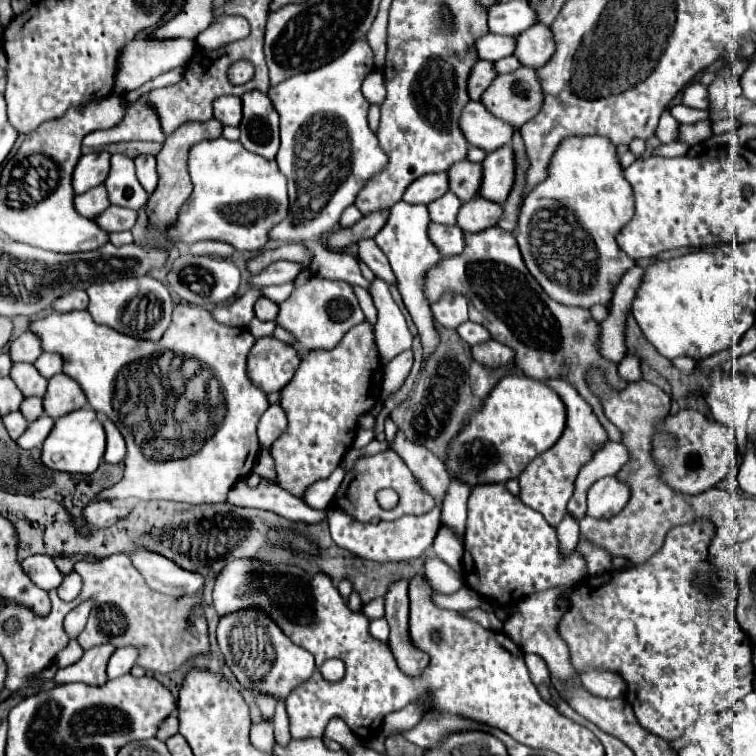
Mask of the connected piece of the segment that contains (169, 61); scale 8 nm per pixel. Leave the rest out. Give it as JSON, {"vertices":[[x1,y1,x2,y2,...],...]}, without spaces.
{"vertices":[[139,33,131,43,127,43,121,51,119,57,119,65,117,65,117,79,115,79,115,91,117,93,127,93,133,91,137,87,141,87,143,83,155,79,157,75,185,65,191,57,195,55,195,41,191,39,167,39,167,41,153,41,147,39,143,33]]}

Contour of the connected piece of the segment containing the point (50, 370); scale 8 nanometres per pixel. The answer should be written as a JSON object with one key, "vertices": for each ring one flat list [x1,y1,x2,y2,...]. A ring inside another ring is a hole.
{"vertices":[[43,353,43,355,35,361,35,367,39,369,39,373,41,373,45,379,51,379,53,375,61,373,61,369,63,369,63,359,61,359,57,353]]}

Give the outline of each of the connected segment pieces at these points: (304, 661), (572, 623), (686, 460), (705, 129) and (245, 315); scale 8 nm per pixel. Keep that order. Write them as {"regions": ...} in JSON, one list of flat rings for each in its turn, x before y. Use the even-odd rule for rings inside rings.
{"regions":[[[245,609,243,613,221,617,217,627,217,643,221,647,221,653,225,655,225,663,235,673,237,681,253,691,271,693,285,699,315,671,311,653,295,645,283,631,279,631,279,625,275,625,275,621,267,617,267,613,259,613,259,609]],[[701,519,691,523,691,525,673,527,665,537,663,547,657,553,653,553,645,563,631,565,629,569,623,569,623,571,609,571,609,573,603,573,603,575,585,577,583,581,579,581,575,585,575,593,571,597,571,609,565,613,565,617,561,619,561,625,559,625,559,633,569,645,571,661,577,667,577,671,581,673,585,667,601,667,601,669,617,671,627,683,627,701,635,709,635,717,641,723,641,727,647,729,653,735,663,737,665,741,679,739,683,735,683,731,687,731,685,727,687,725,691,727,691,723,695,723,701,715,705,715,698,720,703,721,703,731,713,733,713,715,719,715,716,714,719,713,719,709,729,709,731,705,735,705,739,699,743,699,747,693,753,691,755,667,751,665,751,639,747,637,747,633,743,633,743,629,739,627,739,621,735,617,735,607,737,607,735,573,717,573,717,567,711,565,707,547,713,539,713,533,715,533,715,527,709,521,701,521]],[[681,409,677,415,667,415,661,427,663,431,657,431,657,437,653,439,653,455,659,463,663,479,675,491,697,495,715,487,727,475,739,453,735,431,725,423,707,419,695,409]],[[699,121,699,123,679,127,679,141,685,141,689,145,697,145,697,143,709,139,711,135,713,135,711,121]],[[249,289,245,295,235,299,235,303,215,307,211,313,221,323,227,323,227,325,233,325,233,327,247,327,251,323,251,319,255,317,253,307,255,307,255,301,259,297,263,297,261,289]]]}

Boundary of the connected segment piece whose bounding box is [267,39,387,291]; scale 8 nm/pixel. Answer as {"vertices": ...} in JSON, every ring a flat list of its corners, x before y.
{"vertices":[[357,39,341,57,337,57,335,61,315,69,315,71,307,71,307,73,299,73,275,87,269,89,269,99,273,101,273,107,277,109,279,117,281,117,281,147,279,153,275,157,279,171,287,177,289,181,289,217,285,221,281,221,279,225,275,225,271,229,271,239,279,239,279,241,287,241,287,239,301,239,303,245,307,245,313,255,315,261,311,265,311,273,313,275,323,275,331,280,347,281,351,285,359,285,367,291,370,289,371,283,367,281,359,271,359,265,355,261,353,255,345,255,345,253,331,253,325,251,319,243,317,237,323,231,331,231,333,225,339,221,341,213,345,207,353,205,359,189,375,175,383,169,383,165,387,163,387,155,379,149,377,145,377,137,375,133,369,129,367,125,367,111,369,111,369,103,361,93,361,83,363,79,375,69,375,57,371,47]]}

